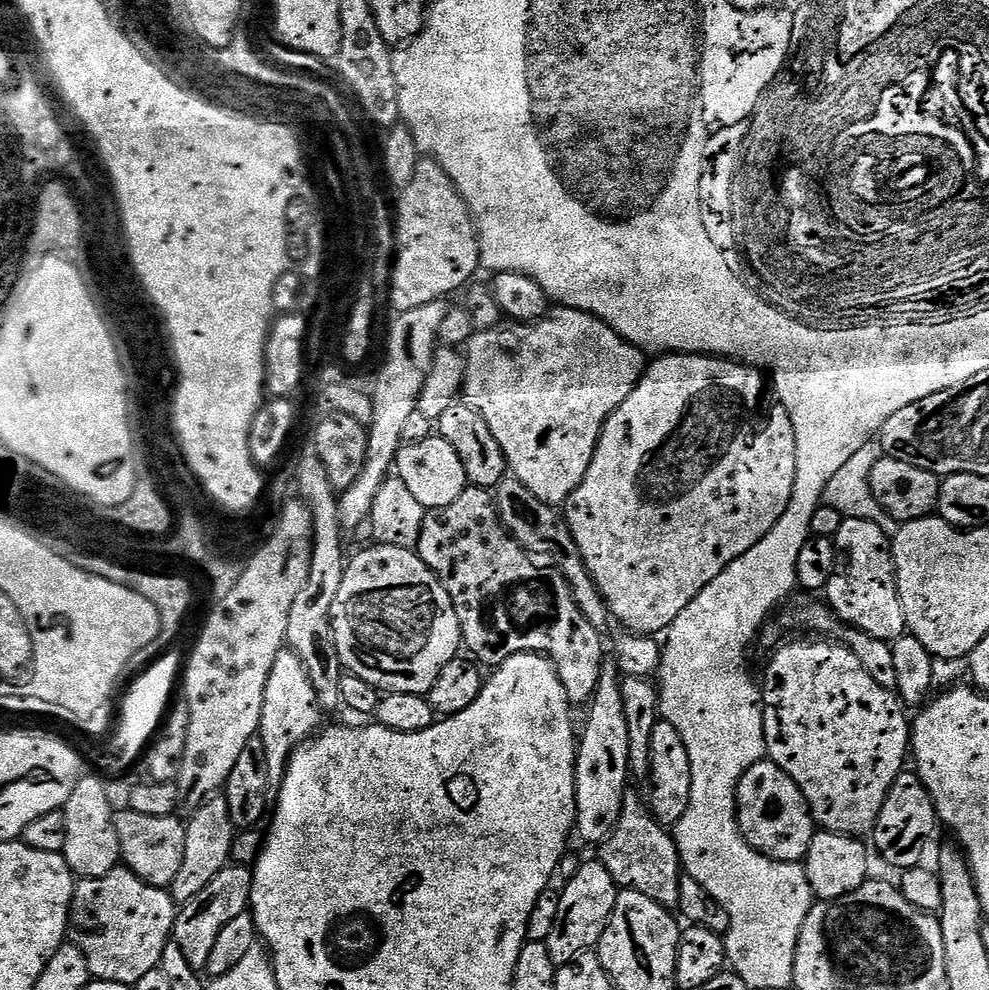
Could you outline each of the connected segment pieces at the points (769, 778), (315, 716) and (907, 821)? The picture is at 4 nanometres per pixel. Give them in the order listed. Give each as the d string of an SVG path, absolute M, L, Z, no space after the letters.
M760 760L742 774L736 787L736 818L745 842L763 856L794 864L808 855L814 835L812 812L800 787L771 760Z
M291 650L280 652L278 658L274 658L274 670L270 670L270 678L266 682L258 733L262 746L266 746L269 781L283 780L292 751L321 731L320 715L322 715L322 709L316 697L316 691L302 662Z
M905 770L897 776L886 794L886 802L876 819L876 826L872 829L871 839L876 839L876 848L880 851L880 856L888 864L893 864L896 870L914 868L921 863L924 851L928 848L928 839L935 834L938 829L938 817L936 815L936 804L930 798L926 786L920 781L915 771Z

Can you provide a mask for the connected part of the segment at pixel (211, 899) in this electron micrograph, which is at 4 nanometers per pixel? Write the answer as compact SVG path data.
M232 864L214 874L214 879L199 894L194 894L176 913L176 925L172 928L174 942L182 950L186 962L197 970L207 969L218 934L238 914L249 911L252 902L252 868Z

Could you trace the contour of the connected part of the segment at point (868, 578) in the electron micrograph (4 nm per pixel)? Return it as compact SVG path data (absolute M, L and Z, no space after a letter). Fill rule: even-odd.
M849 516L842 520L834 543L839 559L836 562L836 572L826 589L827 607L837 617L840 615L847 627L870 634L870 638L891 642L905 635L906 625L902 602L896 589L896 568L892 564L890 537L882 534L881 528L874 526L874 522Z

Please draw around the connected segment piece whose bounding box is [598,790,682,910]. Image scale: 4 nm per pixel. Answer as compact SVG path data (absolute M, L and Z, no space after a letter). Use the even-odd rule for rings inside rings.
M625 791L624 805L616 828L598 848L600 863L610 870L617 889L646 894L664 908L675 909L680 903L680 877L682 865L673 833L652 817L649 805L632 793Z

